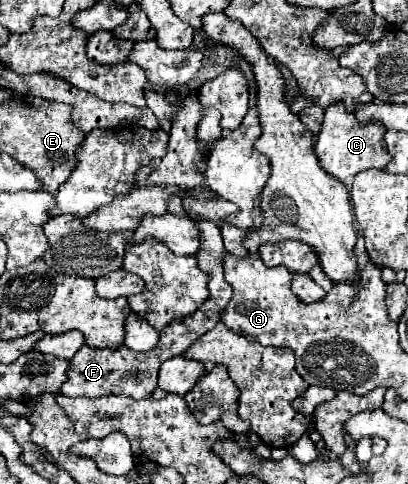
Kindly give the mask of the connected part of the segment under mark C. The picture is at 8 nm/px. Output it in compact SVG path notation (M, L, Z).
M332 105L324 113L324 123L318 133L318 143L314 145L316 157L320 165L340 181L346 177L354 177L364 169L384 169L386 163L390 161L390 155L386 153L384 145L384 133L386 127L382 127L382 123L372 121L370 125L358 125L356 117L348 113L342 105Z

